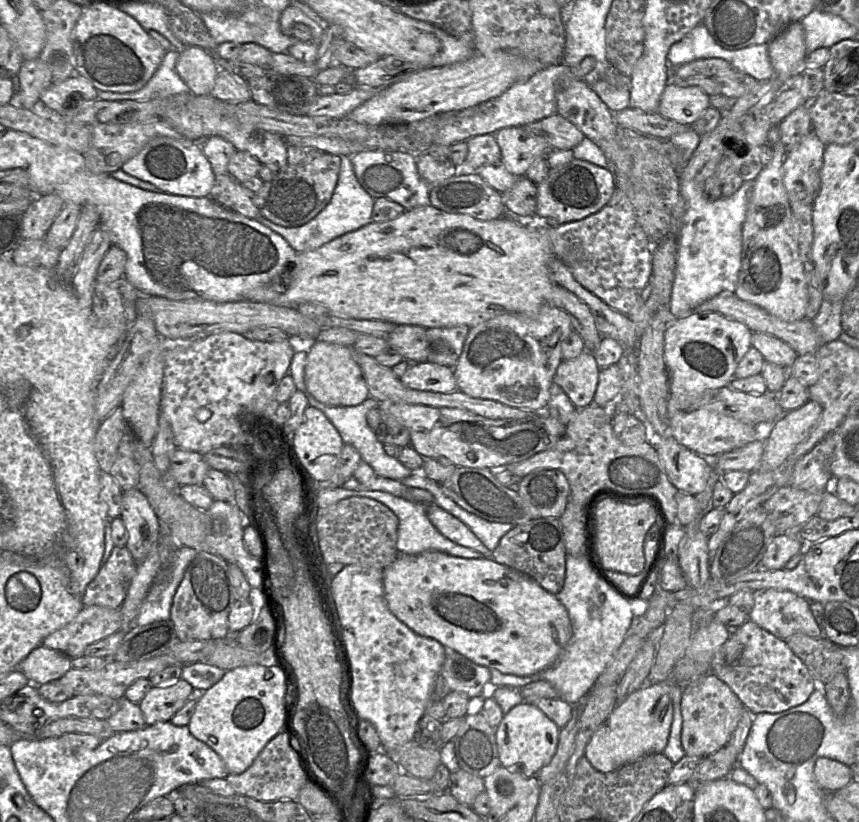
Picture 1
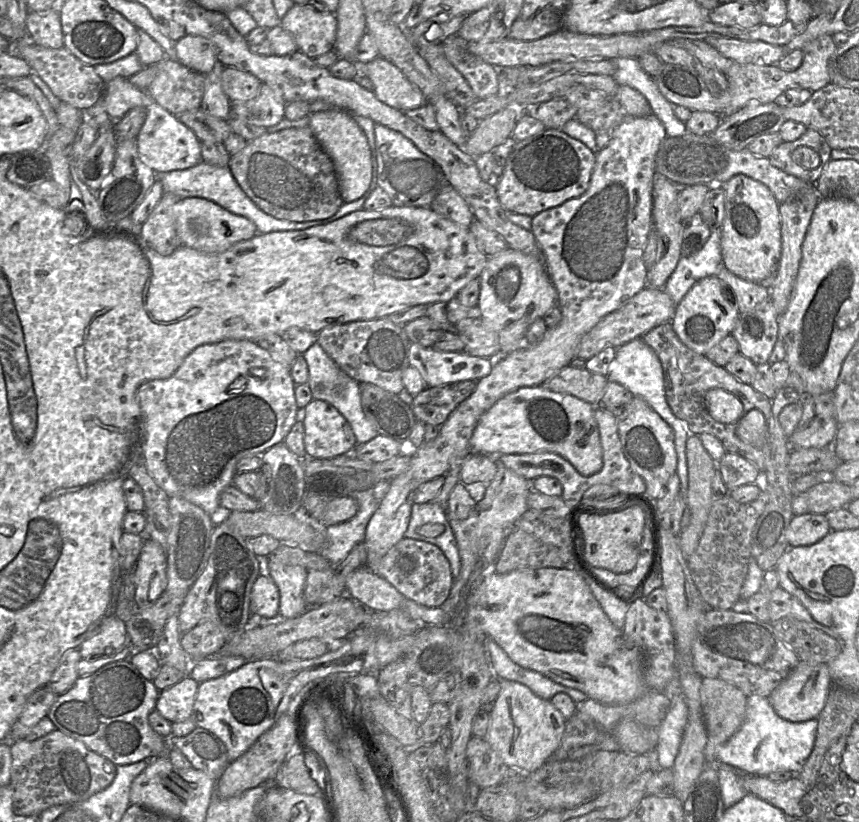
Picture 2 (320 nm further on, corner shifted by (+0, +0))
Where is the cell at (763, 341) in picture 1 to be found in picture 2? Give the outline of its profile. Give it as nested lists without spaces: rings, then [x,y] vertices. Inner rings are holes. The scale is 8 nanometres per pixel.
[[[725,267],[720,270],[717,276],[728,286],[729,292],[734,294],[739,313],[748,313],[770,299],[770,290],[761,283],[743,279]]]

